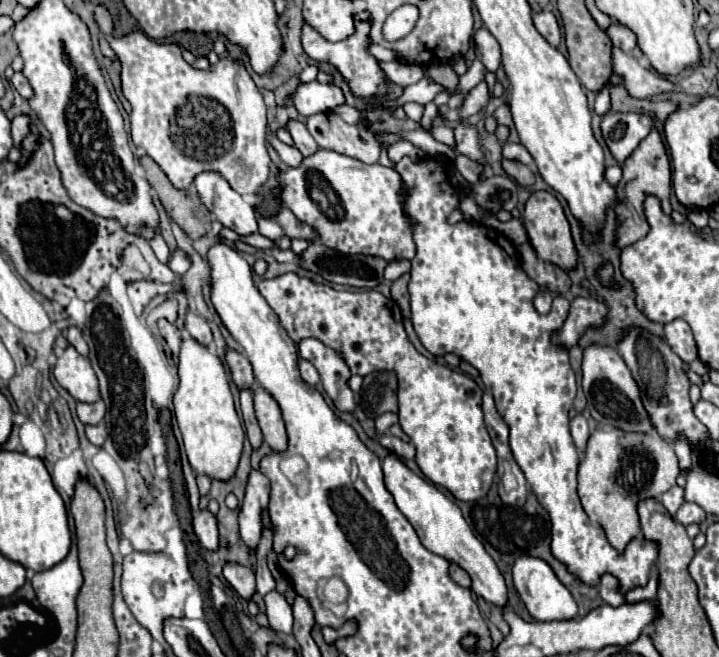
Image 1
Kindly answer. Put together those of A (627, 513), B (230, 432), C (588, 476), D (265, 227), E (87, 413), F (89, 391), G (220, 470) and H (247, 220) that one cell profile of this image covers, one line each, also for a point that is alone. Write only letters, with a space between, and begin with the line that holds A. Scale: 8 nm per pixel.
A C
B G
D
E
F
H

